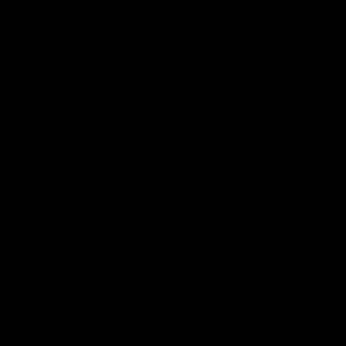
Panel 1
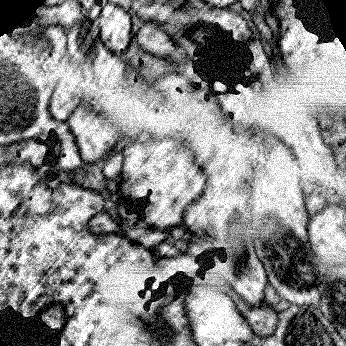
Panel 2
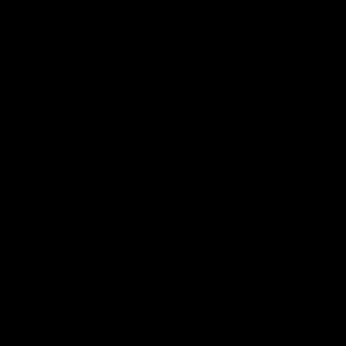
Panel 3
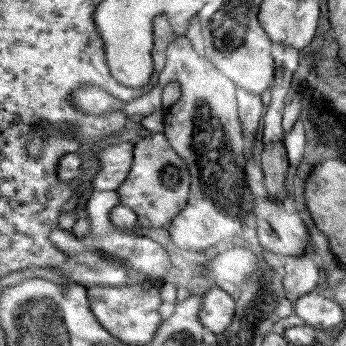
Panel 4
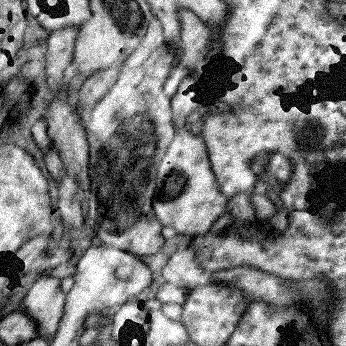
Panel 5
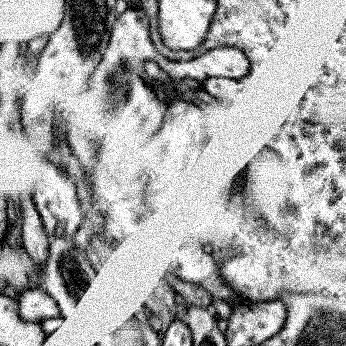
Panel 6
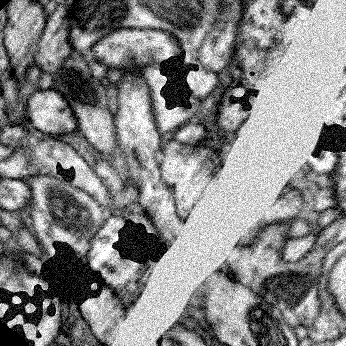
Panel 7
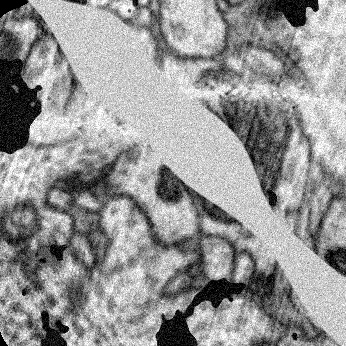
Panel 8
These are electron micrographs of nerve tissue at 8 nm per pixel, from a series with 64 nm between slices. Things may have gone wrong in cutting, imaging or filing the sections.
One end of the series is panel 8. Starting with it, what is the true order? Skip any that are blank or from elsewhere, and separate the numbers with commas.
8, 5, 4, 6, 2, 7

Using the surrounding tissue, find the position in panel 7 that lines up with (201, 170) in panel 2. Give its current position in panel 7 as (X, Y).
(175, 211)

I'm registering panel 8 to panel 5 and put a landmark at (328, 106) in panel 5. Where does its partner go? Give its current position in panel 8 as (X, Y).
(75, 339)

